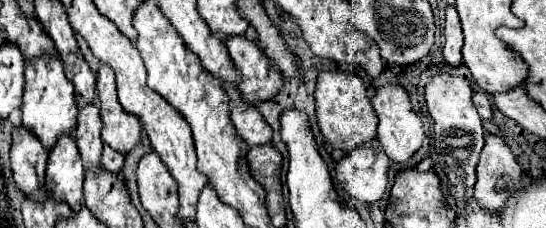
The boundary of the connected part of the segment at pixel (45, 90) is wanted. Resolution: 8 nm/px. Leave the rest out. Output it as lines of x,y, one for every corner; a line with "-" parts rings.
59,56
55,58
39,58
39,62
31,62
25,66
25,92
23,92
23,126
35,134
35,138
49,152
59,136
71,134
77,124
77,106
75,106
75,90
71,80
63,74
63,66
59,66

